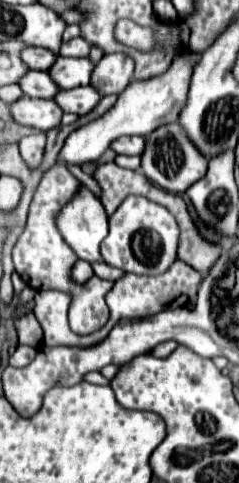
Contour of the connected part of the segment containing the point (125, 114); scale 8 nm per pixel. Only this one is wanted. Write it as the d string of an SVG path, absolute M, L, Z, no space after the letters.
M185 53L181 55L181 59L177 59L177 63L173 63L173 67L169 67L169 71L165 71L165 75L157 75L147 81L131 81L129 87L119 95L117 103L103 117L75 129L67 137L57 163L65 167L81 167L83 163L99 161L103 153L111 147L111 143L121 135L145 137L167 123L175 123L181 111L181 103L185 103L185 91L189 91L189 75L193 73L193 63L197 63L197 59L199 57L195 53Z

